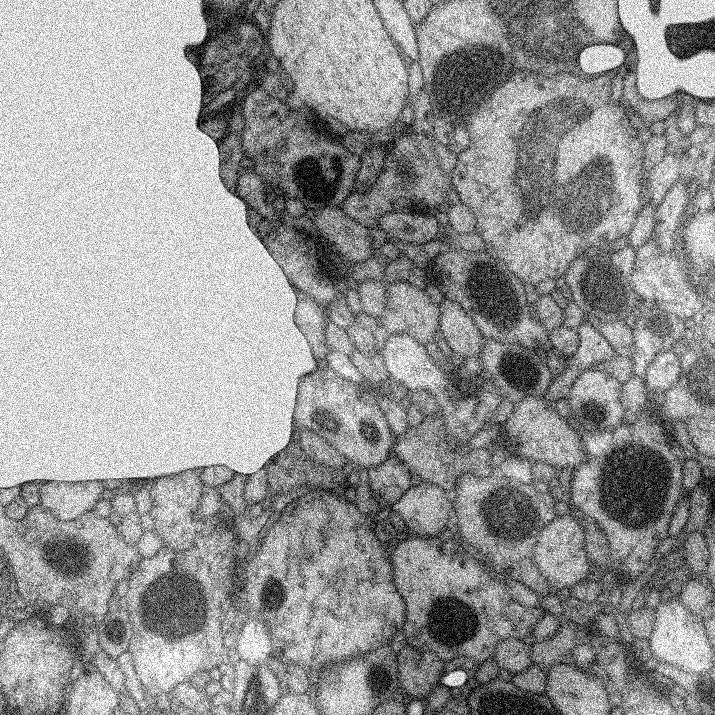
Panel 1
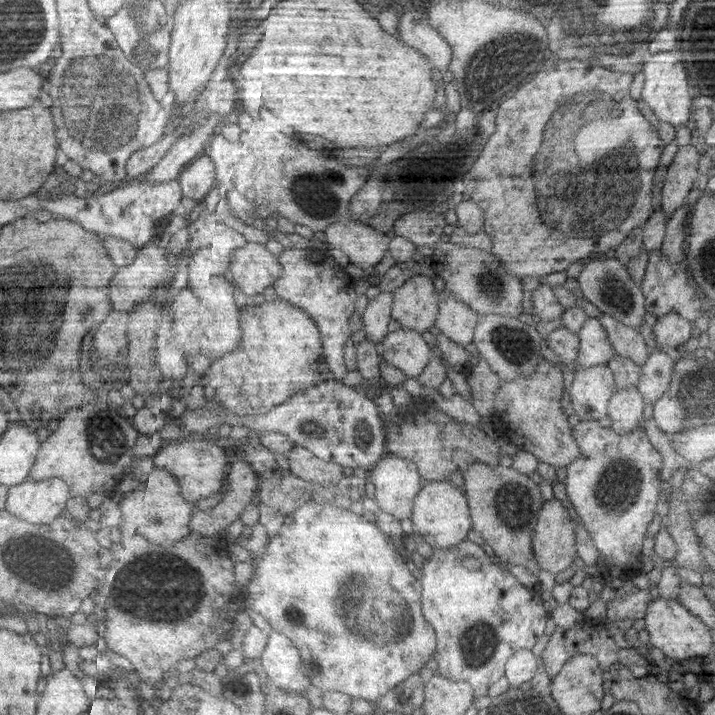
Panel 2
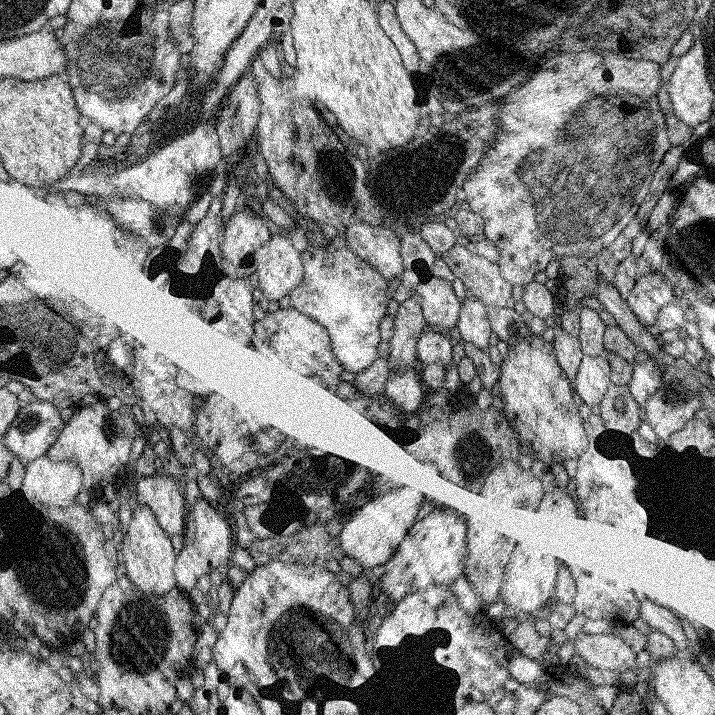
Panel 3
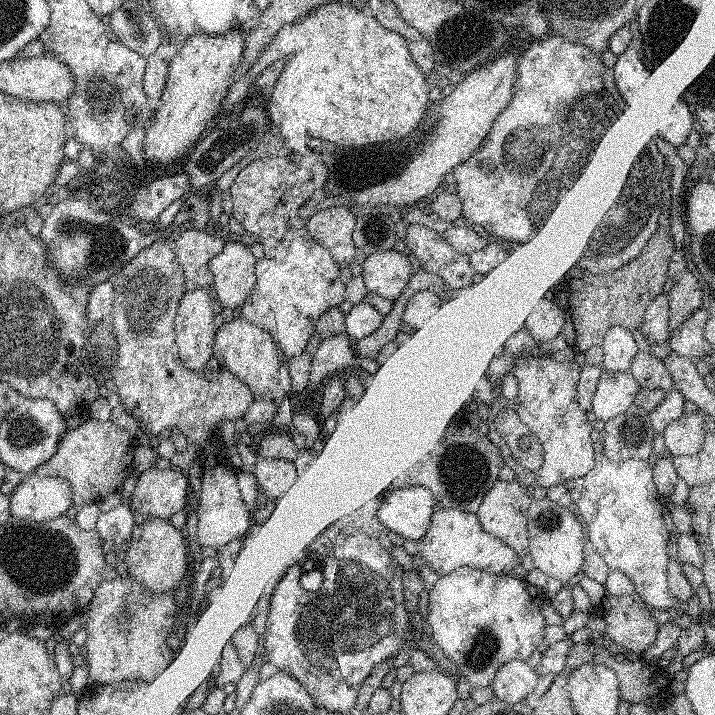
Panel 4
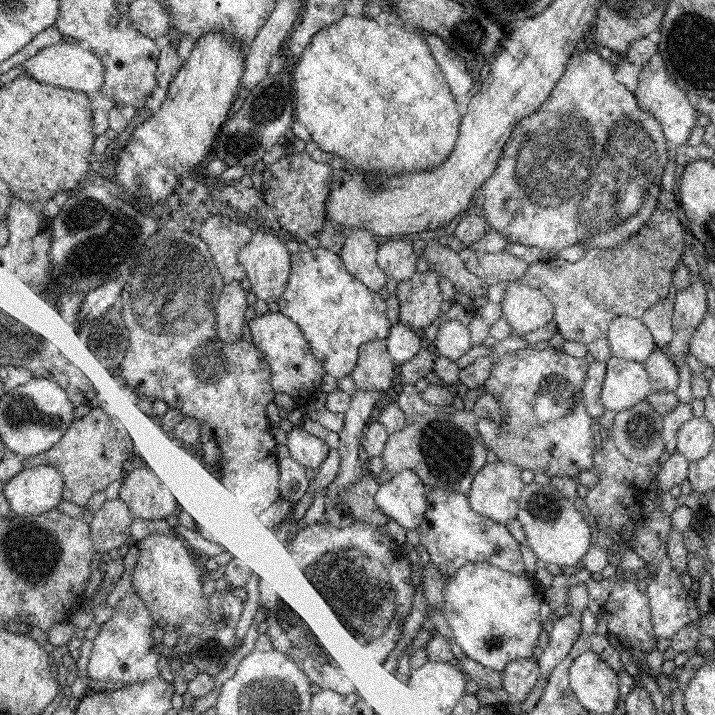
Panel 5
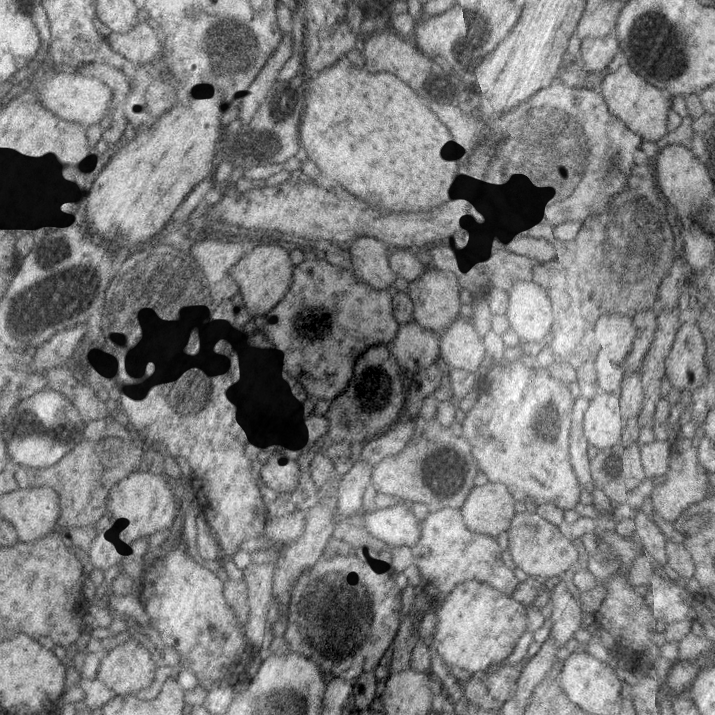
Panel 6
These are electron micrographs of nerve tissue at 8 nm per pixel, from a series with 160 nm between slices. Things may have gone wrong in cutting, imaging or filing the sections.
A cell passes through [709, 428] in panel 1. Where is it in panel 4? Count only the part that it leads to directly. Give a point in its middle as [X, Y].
[700, 470]

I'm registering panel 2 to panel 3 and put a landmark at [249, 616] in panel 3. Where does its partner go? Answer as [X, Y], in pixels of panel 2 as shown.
[293, 565]

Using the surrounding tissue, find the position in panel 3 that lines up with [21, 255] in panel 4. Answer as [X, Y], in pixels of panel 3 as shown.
[38, 283]

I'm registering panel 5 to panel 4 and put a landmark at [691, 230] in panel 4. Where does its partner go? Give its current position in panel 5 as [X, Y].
[691, 219]

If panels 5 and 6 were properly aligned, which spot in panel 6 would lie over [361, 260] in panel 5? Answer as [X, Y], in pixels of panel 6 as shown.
[371, 265]

